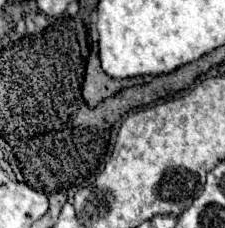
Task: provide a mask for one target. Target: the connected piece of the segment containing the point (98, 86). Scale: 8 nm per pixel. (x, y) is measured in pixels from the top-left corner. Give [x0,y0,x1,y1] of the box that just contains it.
[83,47,147,107]

